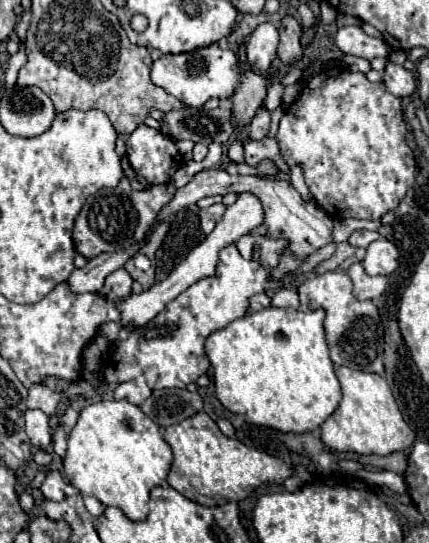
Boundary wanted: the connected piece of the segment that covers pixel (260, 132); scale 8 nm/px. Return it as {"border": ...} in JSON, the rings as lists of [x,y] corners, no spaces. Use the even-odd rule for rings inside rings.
{"border":[[[261,107],[255,113],[255,117],[253,117],[251,125],[249,125],[249,133],[247,135],[249,135],[251,141],[261,141],[261,139],[267,137],[267,131],[269,131],[269,113],[267,113],[265,107]]]}

